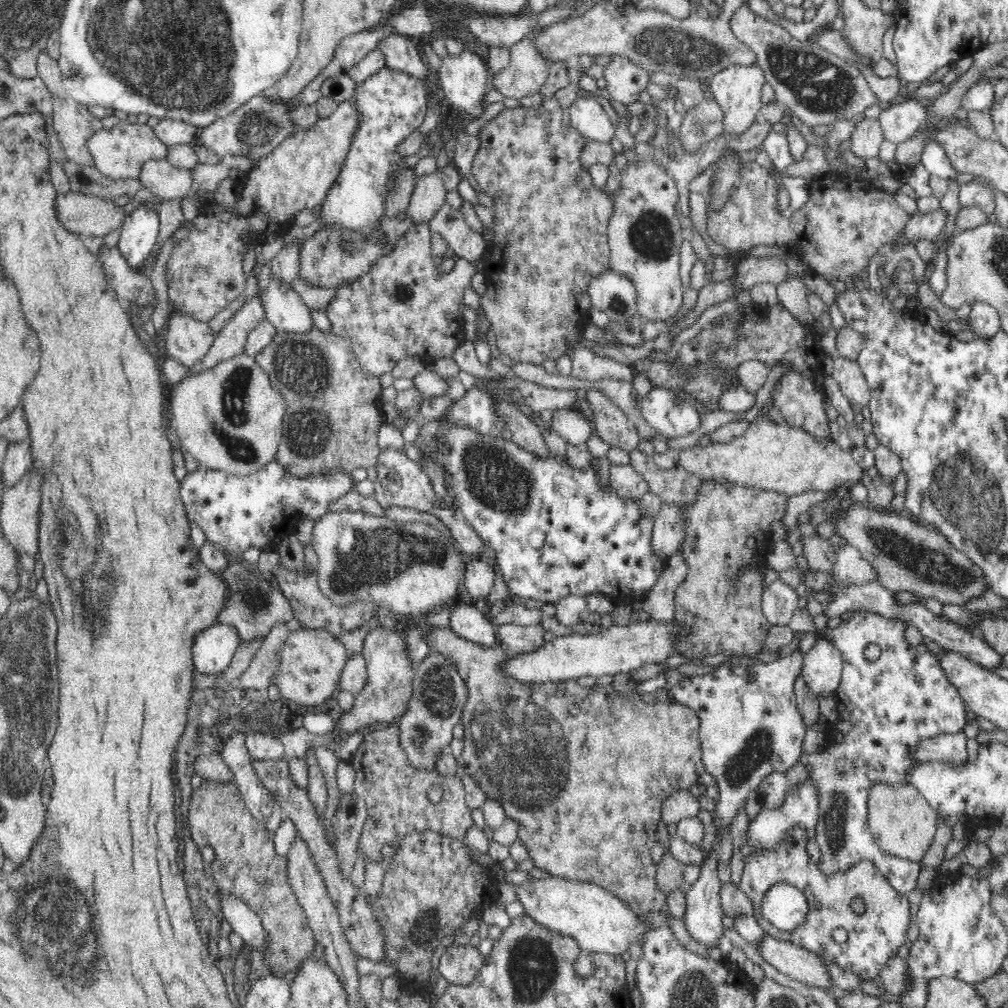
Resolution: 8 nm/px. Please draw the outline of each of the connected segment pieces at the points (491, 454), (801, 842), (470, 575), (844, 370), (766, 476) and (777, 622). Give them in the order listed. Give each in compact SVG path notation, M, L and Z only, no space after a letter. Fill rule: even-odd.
M440 418L438 421L434 422L426 422L422 421L422 430L420 430L420 436L418 436L418 442L416 442L420 447L420 451L422 451L422 456L425 458L433 459L433 462L438 462L440 466L440 470L443 471L443 478L447 479L447 484L444 486L448 486L451 489L451 498L452 503L455 503L455 510L465 519L474 530L482 537L482 540L485 544L488 544L494 552L496 552L496 562L498 562L498 566L500 566L500 572L502 572L502 576L504 576L504 580L506 580L506 584L510 586L510 590L512 590L512 594L516 594L516 597L519 598L519 601L532 600L533 603L557 603L562 597L570 594L574 595L589 595L594 593L606 594L606 596L612 596L614 600L618 600L618 598L622 598L624 600L624 605L626 602L630 600L630 598L626 598L626 596L630 596L630 590L634 590L634 594L636 592L648 592L652 586L654 586L654 582L658 580L658 576L662 574L663 570L667 566L667 561L664 559L659 560L654 553L652 553L652 549L650 549L650 538L652 538L652 522L648 520L648 518L642 518L640 516L640 508L638 508L638 504L636 502L630 502L628 499L624 499L618 495L616 495L616 491L612 490L612 486L610 490L602 490L602 488L598 488L596 486L596 478L594 478L594 472L590 470L590 467L586 469L586 472L582 472L582 470L578 468L572 467L570 464L566 464L566 462L558 462L554 456L550 456L550 458L542 458L539 457L536 453L531 453L529 449L522 448L517 445L512 440L502 439L502 437L490 437L485 434L478 433L476 429L470 429L469 426L457 425L457 422L450 422L447 418Z
M793 826L774 849L752 853L745 860L739 887L751 899L754 917L764 933L824 956L826 960L835 962L862 979L874 980L889 958L896 955L896 950L908 944L906 930L910 924L910 910L907 896L898 893L868 859L851 865L845 873L823 873L818 864L806 854L810 833ZM776 882L797 886L808 899L808 916L796 930L781 931L762 915L762 898ZM854 900L863 900L864 913L854 913ZM836 928L844 928L848 932L846 942L837 944L832 939L832 932Z
M466 559L463 577L468 600L475 603L486 600L494 586L494 573L495 570L486 561Z
M836 356L831 375L852 406L861 408L869 404L870 387L858 362Z
M763 419L752 423L750 428L732 442L714 442L693 449L682 449L674 466L689 474L696 475L702 481L744 485L763 491L776 491L788 497L809 490L822 490L827 493L840 489L844 482L858 483L864 470L856 463L849 451L840 449L834 440L818 441L804 430L780 425Z
M776 579L762 593L761 609L770 626L785 627L797 609L799 595L796 588Z

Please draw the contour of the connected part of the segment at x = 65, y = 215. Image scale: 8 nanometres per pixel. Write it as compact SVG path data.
M74 190L66 194L66 196L60 194L55 196L55 212L58 215L59 222L63 224L63 227L68 232L100 238L104 238L113 230L121 230L123 220L127 216L123 206L118 206L112 201L100 197L77 193Z

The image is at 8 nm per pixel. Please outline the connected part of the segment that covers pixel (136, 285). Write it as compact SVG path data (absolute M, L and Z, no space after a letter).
M119 245L98 248L97 257L110 287L117 293L123 305L138 303L149 306L155 300L151 280L144 273L134 272L122 256Z

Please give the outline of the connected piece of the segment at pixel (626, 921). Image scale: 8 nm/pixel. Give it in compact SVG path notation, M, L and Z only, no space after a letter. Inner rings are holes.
M552 876L519 886L518 898L526 906L528 916L551 931L575 939L582 953L614 955L620 958L630 951L631 945L641 946L642 933L646 930L643 919L616 896L607 892L605 887Z

